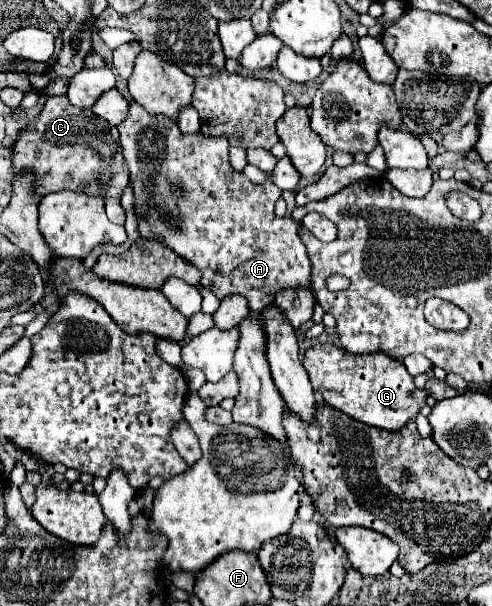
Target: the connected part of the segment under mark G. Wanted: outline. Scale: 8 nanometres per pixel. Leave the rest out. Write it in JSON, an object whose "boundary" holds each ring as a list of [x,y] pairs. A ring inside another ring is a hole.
{"boundary":[[[318,343],[306,351],[302,363],[308,371],[314,391],[322,395],[324,403],[332,405],[334,409],[340,409],[342,413],[366,425],[398,431],[426,405],[426,391],[414,385],[402,361],[382,351],[354,355],[332,343]]]}

